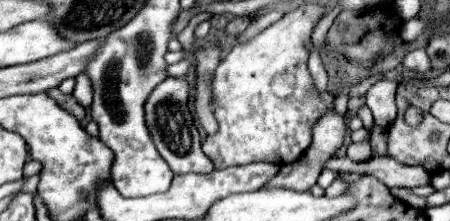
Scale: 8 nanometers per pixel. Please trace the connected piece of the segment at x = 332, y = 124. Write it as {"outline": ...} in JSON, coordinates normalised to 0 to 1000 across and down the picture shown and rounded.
{"outline":[[[729,498],[729,507],[702,552],[693,606],[698,606],[693,652],[689,652],[689,670],[676,688],[676,706],[667,706],[667,715],[662,715],[658,733],[649,733],[649,742],[631,742],[627,769],[618,778],[618,796],[609,796],[596,833],[587,833],[587,851],[613,851],[613,842],[622,842],[622,851],[640,851],[640,860],[653,860],[653,869],[684,869],[684,860],[702,833],[707,787],[716,778],[720,733],[760,661],[764,615],[769,615],[769,543],[764,543],[764,525],[747,516],[742,498]]]}

